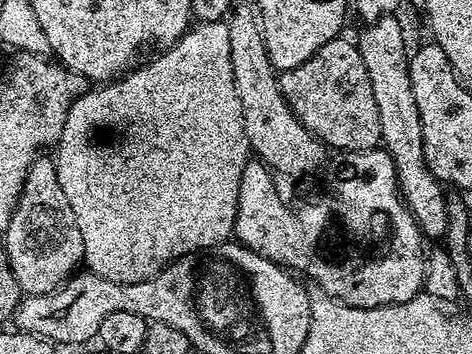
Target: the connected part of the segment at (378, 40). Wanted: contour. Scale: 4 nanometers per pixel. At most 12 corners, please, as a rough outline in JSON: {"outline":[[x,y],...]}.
{"outline":[[396,16],[355,44],[379,106],[381,145],[426,238],[444,238],[447,193],[425,162],[425,125]]}

